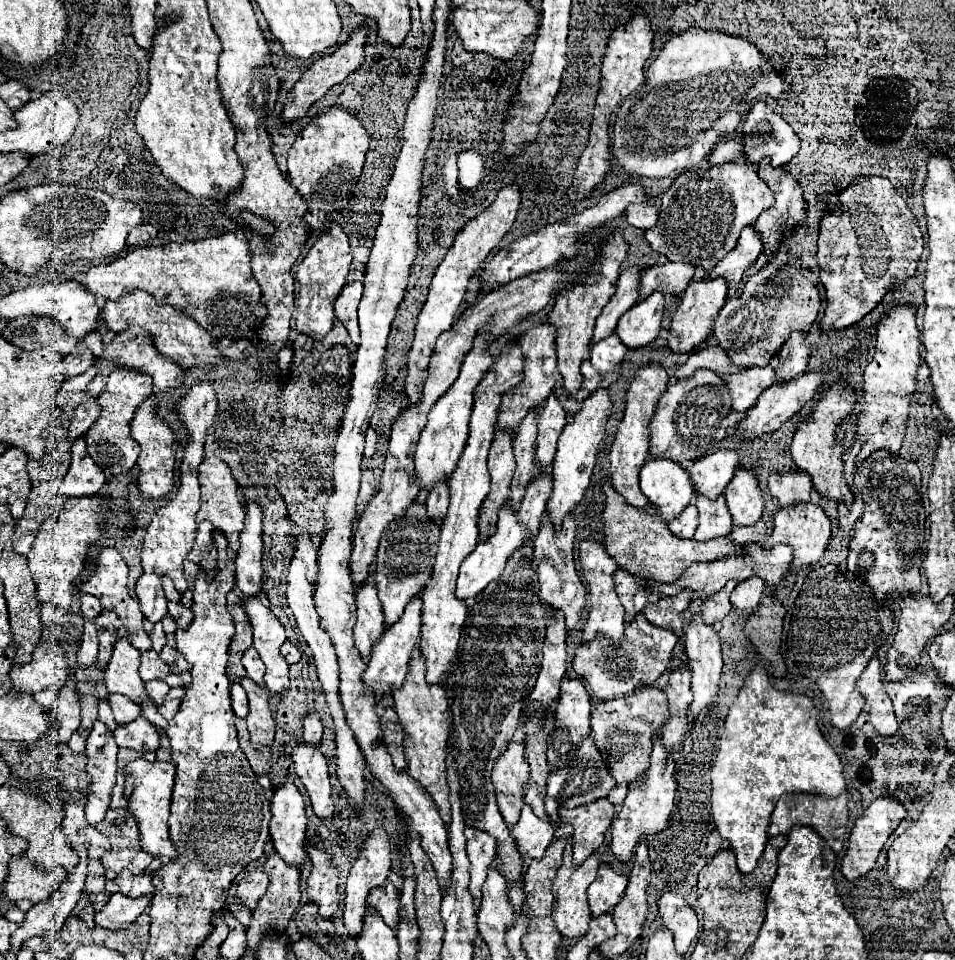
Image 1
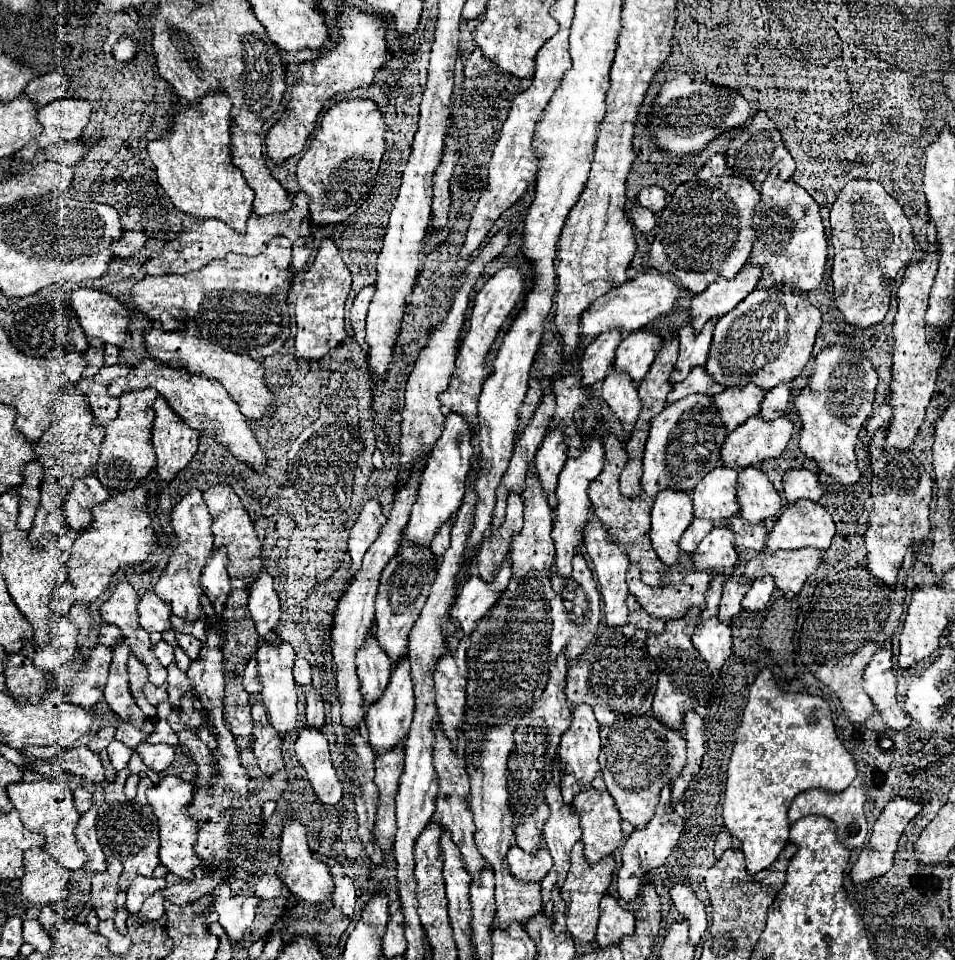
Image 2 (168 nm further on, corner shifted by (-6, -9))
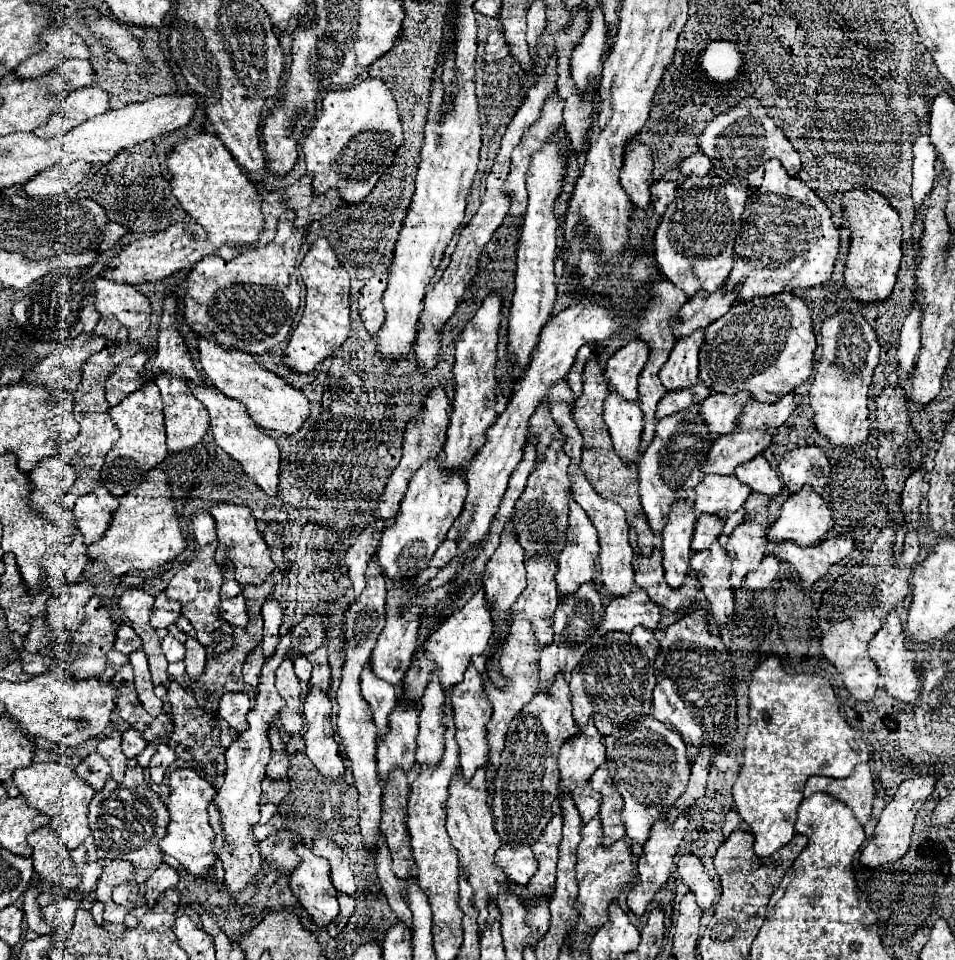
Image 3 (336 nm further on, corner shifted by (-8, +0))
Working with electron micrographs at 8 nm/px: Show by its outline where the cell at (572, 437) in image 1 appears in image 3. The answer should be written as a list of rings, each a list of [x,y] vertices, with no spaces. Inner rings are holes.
[[[570,500],[570,526],[568,542],[558,560],[556,586],[560,598],[574,594],[578,586],[586,582],[596,582],[598,564],[598,536],[586,516],[586,512]]]

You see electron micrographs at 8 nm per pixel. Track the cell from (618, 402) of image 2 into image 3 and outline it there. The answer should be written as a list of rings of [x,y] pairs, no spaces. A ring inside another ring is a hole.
[[[610,390],[604,404],[604,422],[610,428],[616,454],[628,464],[636,464],[640,458],[642,418],[644,414],[638,402],[626,402],[614,390]]]

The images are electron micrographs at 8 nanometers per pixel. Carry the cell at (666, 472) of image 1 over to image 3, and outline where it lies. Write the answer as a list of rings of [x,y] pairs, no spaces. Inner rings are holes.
[[[678,500],[672,504],[672,512],[668,516],[668,524],[662,532],[662,554],[664,554],[664,570],[666,582],[670,588],[682,586],[684,578],[690,574],[690,542],[696,524],[694,506]]]

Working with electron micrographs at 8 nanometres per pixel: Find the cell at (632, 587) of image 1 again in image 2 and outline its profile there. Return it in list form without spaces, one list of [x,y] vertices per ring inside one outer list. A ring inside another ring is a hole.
[[[632,595],[628,597],[628,609],[630,609],[630,623],[625,627],[615,628],[628,639],[634,637],[637,629],[644,629],[650,633],[662,633],[664,631],[664,619],[656,619],[656,617],[648,615],[642,607],[638,607],[638,601]]]

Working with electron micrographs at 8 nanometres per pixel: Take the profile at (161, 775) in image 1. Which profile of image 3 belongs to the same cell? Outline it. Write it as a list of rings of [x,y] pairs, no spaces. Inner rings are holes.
[[[178,768],[170,774],[170,800],[168,800],[168,812],[170,812],[170,824],[168,824],[168,834],[160,842],[160,848],[164,854],[174,856],[188,872],[194,876],[208,876],[208,872],[216,864],[216,854],[212,850],[214,844],[214,830],[210,826],[208,818],[208,804],[216,798],[216,788],[200,778],[192,768]]]

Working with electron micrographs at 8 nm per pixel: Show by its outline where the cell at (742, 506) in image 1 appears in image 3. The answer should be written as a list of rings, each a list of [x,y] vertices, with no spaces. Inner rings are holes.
[[[758,454],[754,460],[738,466],[736,476],[740,478],[740,482],[748,484],[754,492],[766,494],[770,498],[774,498],[782,488],[782,482],[780,482],[776,470],[772,470],[772,466],[768,464],[768,460],[762,454]]]

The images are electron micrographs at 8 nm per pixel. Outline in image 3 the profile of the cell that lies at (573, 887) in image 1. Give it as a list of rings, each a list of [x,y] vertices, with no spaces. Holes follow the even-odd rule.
[[[600,818],[590,820],[582,826],[582,840],[578,846],[578,864],[576,864],[576,878],[580,886],[580,894],[576,898],[576,910],[590,926],[602,926],[608,920],[608,906],[614,902],[622,890],[637,881],[636,866],[630,846],[623,839],[614,842],[612,846],[602,844],[602,822]]]

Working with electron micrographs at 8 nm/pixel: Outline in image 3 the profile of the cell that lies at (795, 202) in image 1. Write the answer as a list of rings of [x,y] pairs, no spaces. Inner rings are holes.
[[[768,160],[764,170],[762,186],[750,194],[744,206],[742,230],[734,246],[732,274],[724,284],[728,292],[738,286],[740,302],[826,282],[832,276],[839,252],[840,236],[824,200],[800,178],[788,176],[778,160]]]

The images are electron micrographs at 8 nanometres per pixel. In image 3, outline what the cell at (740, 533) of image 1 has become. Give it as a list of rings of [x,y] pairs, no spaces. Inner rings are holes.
[[[738,510],[738,512],[734,513],[722,512],[720,518],[724,522],[724,534],[729,536],[736,527],[744,523],[744,520],[746,520],[746,512],[744,510]]]

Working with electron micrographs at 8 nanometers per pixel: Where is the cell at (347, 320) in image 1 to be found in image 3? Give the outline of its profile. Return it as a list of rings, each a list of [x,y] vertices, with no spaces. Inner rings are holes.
[[[372,276],[360,290],[360,316],[370,334],[376,334],[384,324],[384,306],[382,294],[386,290],[386,276]]]

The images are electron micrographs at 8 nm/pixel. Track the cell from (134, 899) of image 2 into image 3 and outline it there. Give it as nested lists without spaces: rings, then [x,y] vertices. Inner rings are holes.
[[[162,864],[148,880],[146,880],[146,900],[148,900],[148,906],[152,906],[158,896],[164,892],[164,890],[170,890],[178,884],[178,872],[172,870],[168,864]]]

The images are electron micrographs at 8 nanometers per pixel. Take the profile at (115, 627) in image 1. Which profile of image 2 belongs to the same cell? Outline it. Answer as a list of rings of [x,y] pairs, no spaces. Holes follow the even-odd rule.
[[[120,639],[120,643],[116,643],[116,647],[112,647],[112,665],[110,665],[110,673],[108,673],[108,683],[104,689],[104,699],[108,703],[108,707],[118,713],[122,719],[130,719],[130,723],[134,723],[134,727],[152,733],[154,731],[154,723],[150,721],[150,717],[146,717],[140,707],[134,703],[130,689],[128,689],[128,673],[126,673],[126,661],[132,655],[128,643],[124,643],[124,639]]]

